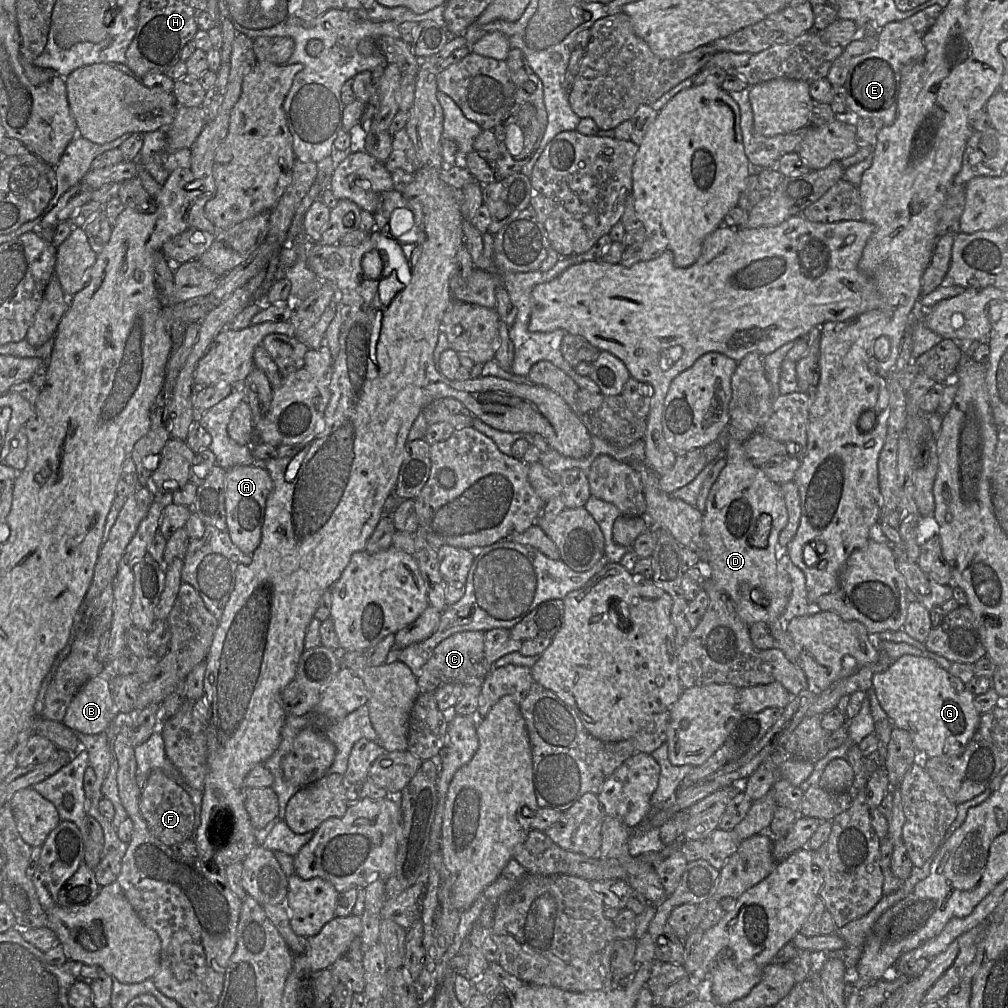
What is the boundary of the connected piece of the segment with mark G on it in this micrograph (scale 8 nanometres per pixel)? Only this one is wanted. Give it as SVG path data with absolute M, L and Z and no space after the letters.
M903 655L871 679L876 699L894 727L908 732L922 757L958 756L973 737L980 720L974 696L964 683L925 656Z

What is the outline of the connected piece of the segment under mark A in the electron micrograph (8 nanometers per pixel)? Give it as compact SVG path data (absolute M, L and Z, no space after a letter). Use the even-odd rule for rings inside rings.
M237 465L227 470L224 503L227 532L243 553L252 554L261 542L266 500L272 490L272 480L265 468Z

